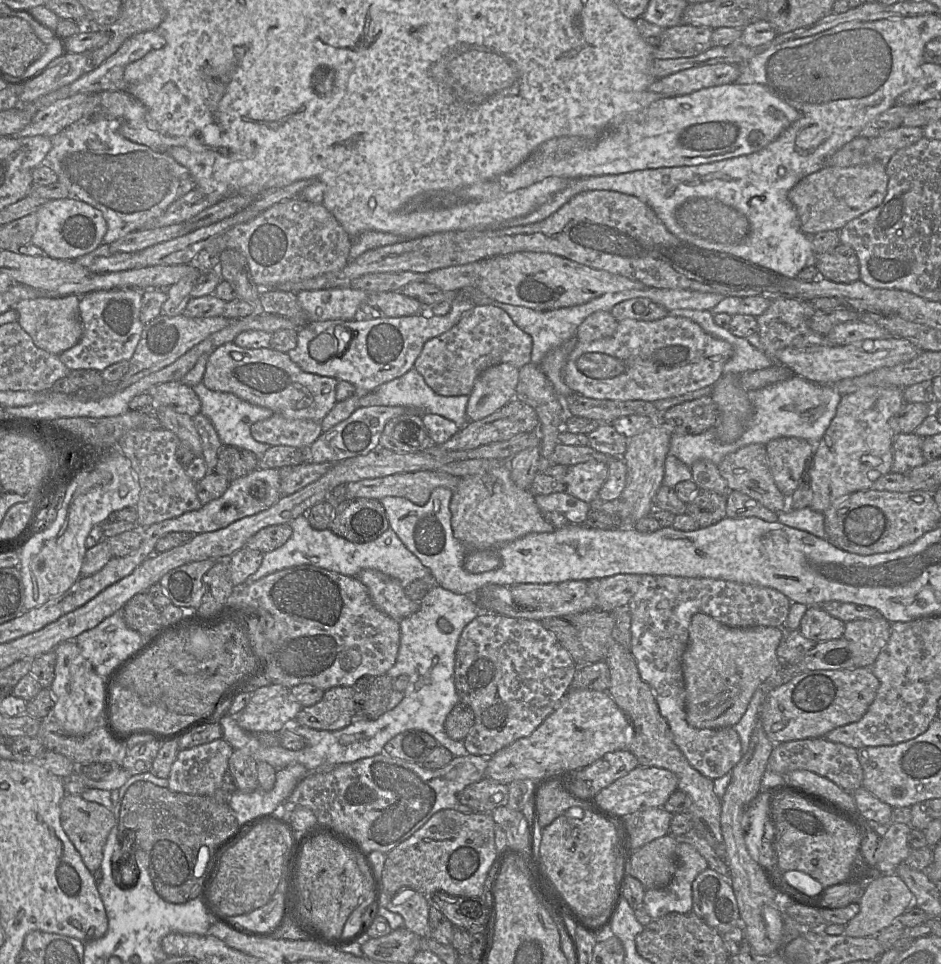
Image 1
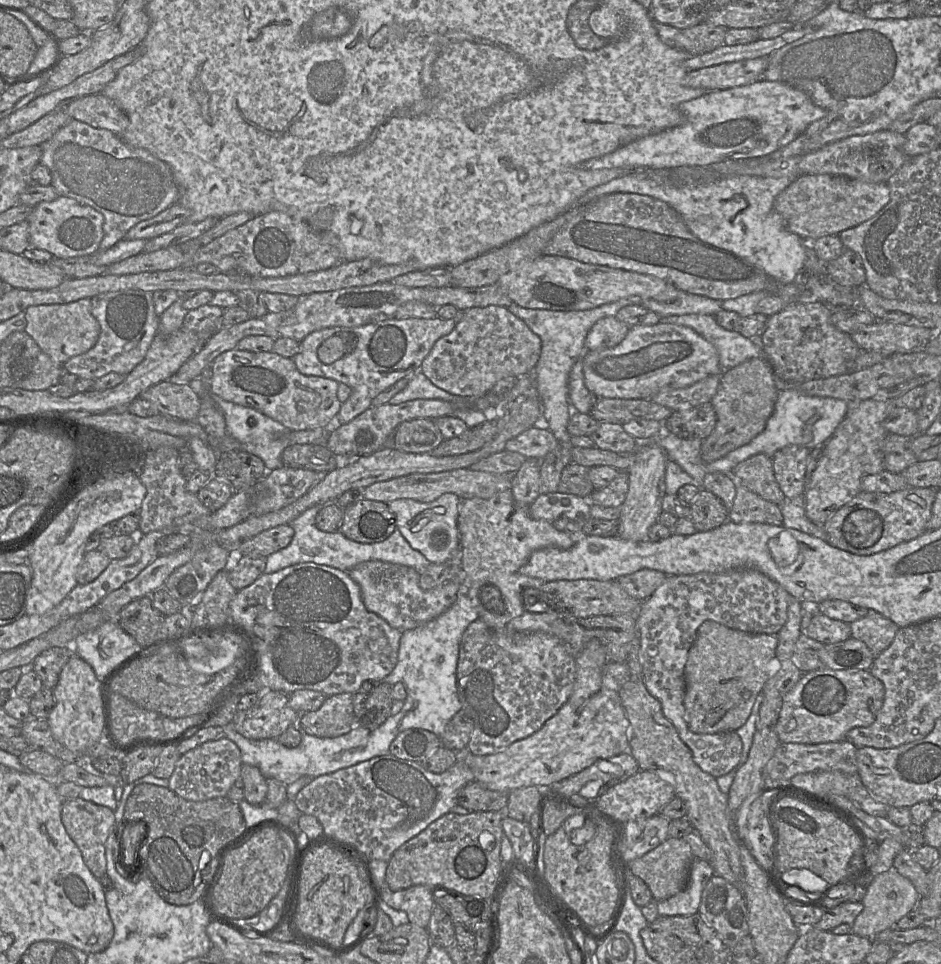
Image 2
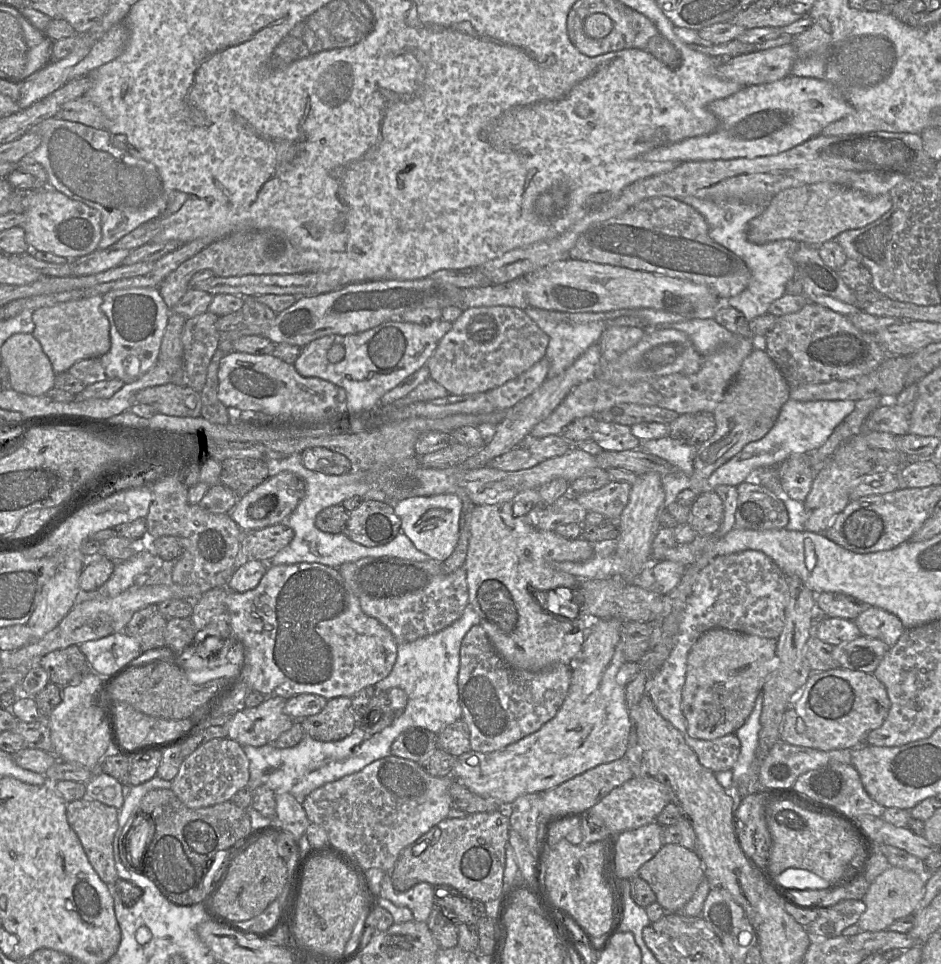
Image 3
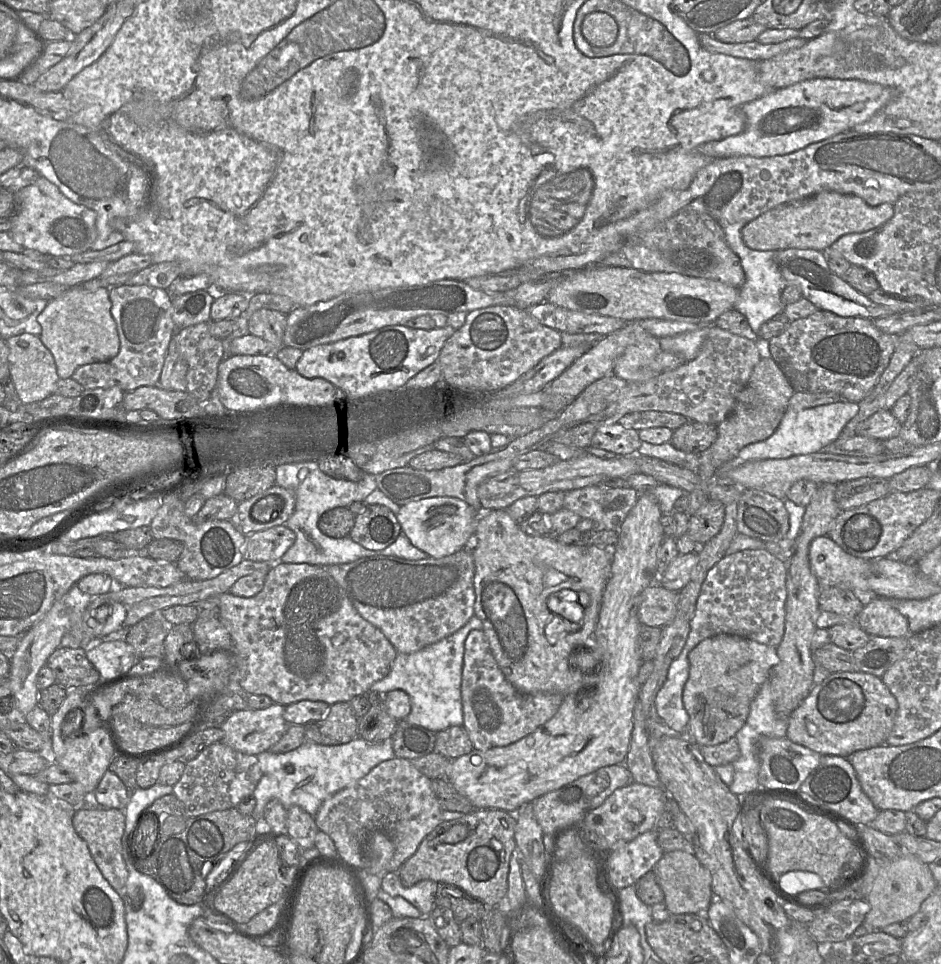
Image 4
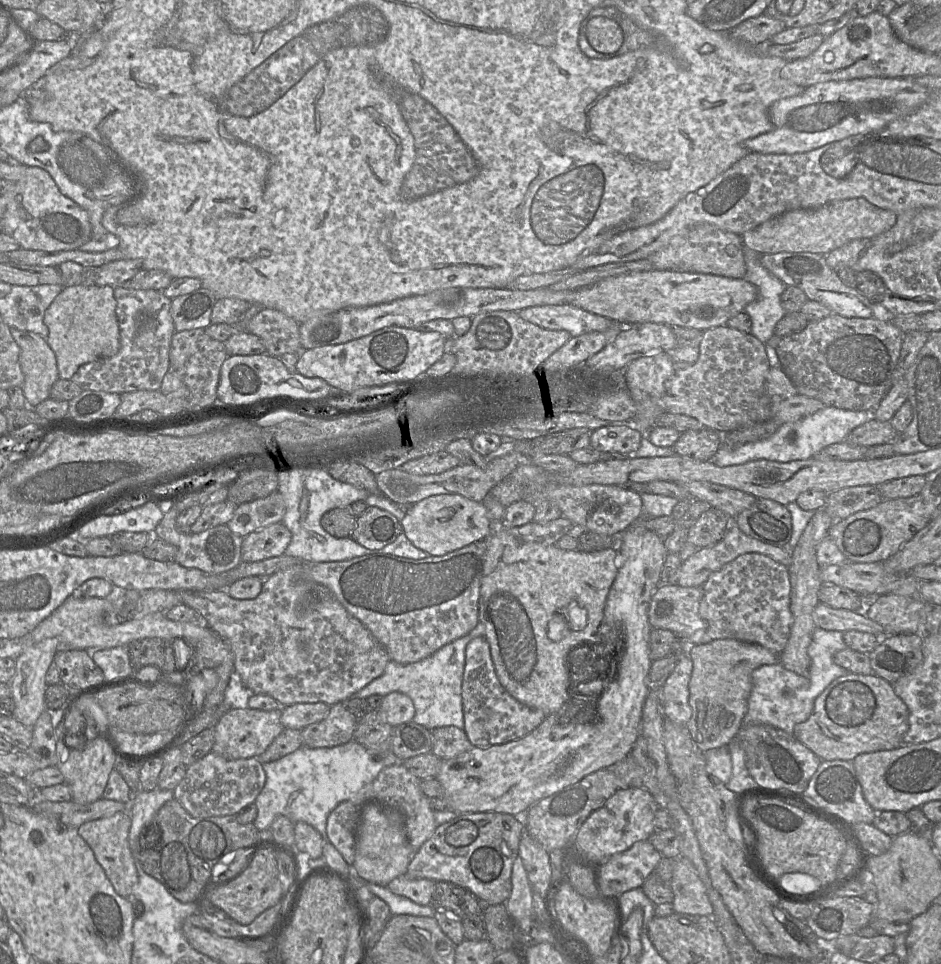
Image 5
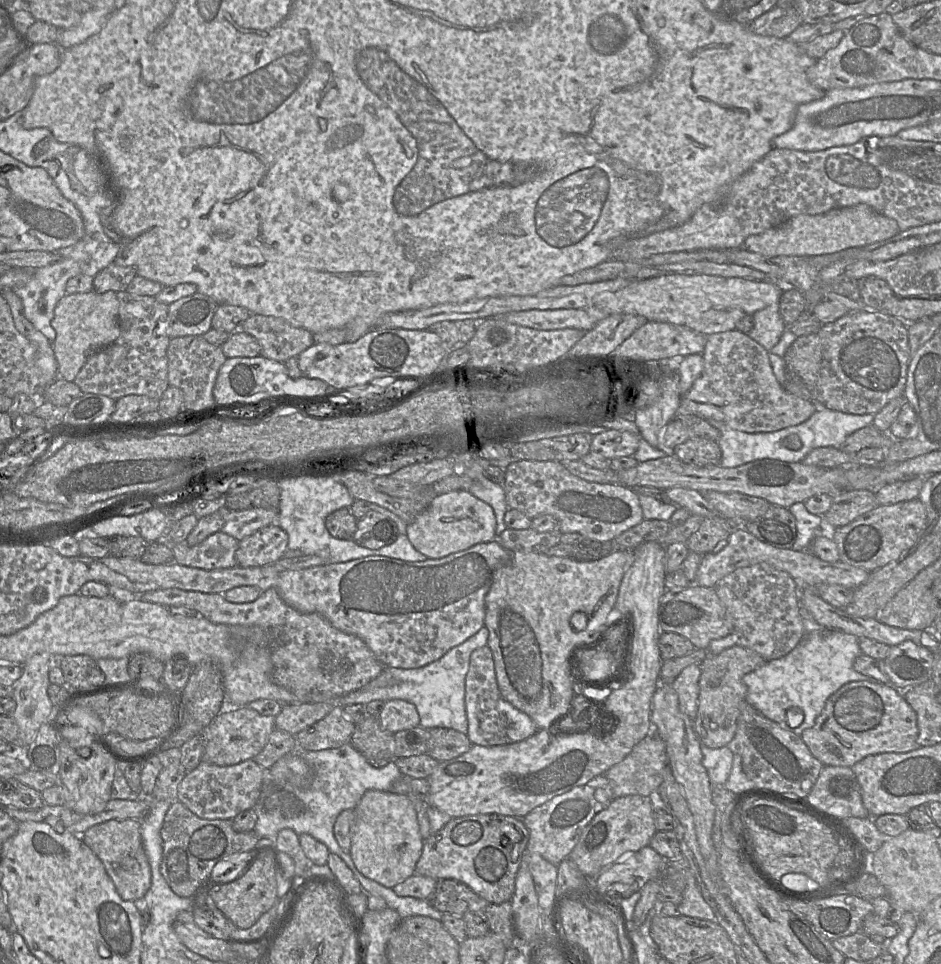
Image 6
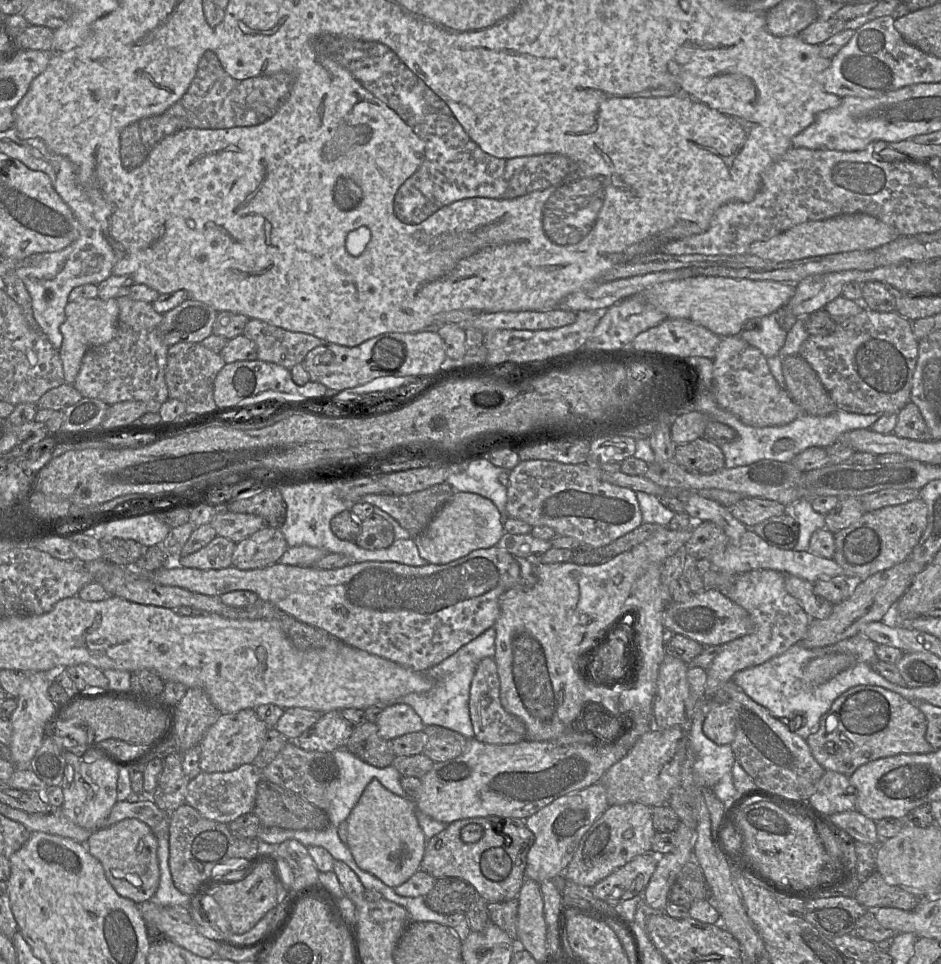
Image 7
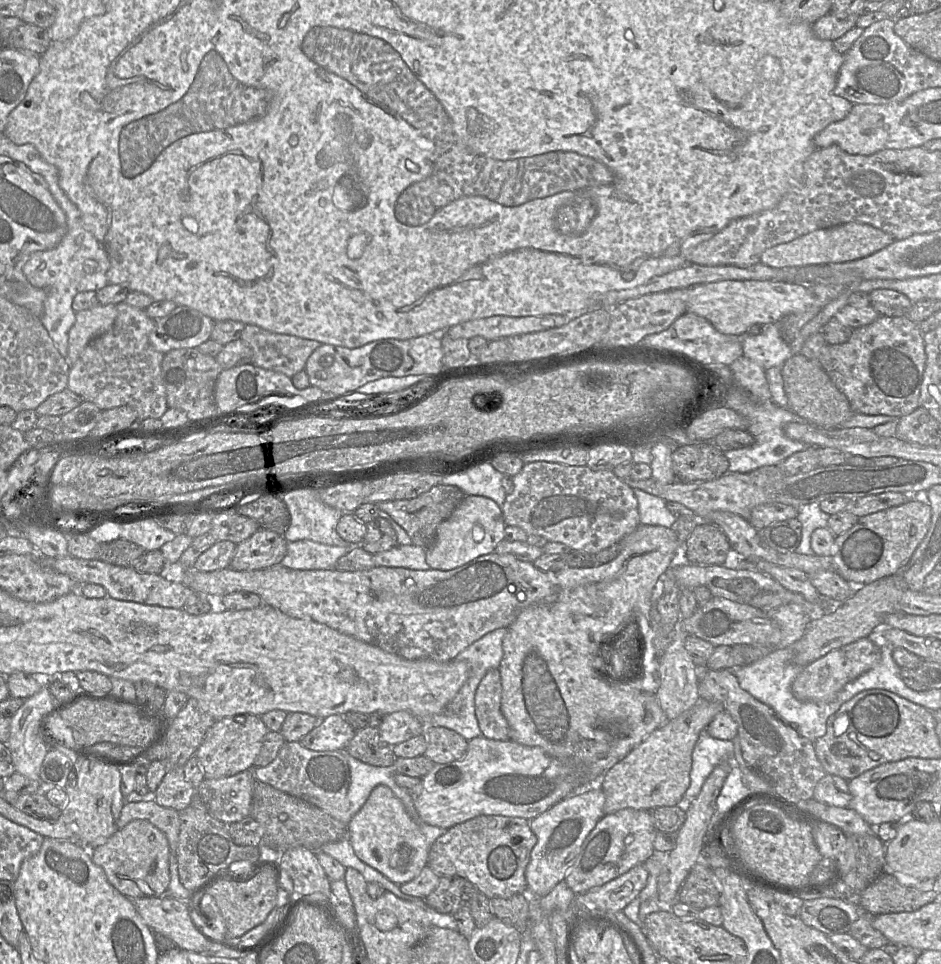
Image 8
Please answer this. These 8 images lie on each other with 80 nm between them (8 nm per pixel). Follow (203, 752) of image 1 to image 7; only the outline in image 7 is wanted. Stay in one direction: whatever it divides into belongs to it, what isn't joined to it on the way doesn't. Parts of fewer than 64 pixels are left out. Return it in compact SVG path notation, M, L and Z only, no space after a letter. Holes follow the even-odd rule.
M250 763L228 772L201 771L188 782L185 804L190 805L209 820L229 824L238 817L253 811L257 785L262 779L261 770Z

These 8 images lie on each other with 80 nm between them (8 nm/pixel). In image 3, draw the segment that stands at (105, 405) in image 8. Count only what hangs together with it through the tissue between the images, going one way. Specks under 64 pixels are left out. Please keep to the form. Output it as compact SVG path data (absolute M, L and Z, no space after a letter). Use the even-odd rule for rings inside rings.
M126 288L105 293L101 310L110 323L110 350L99 357L83 359L73 364L68 372L86 385L120 379L124 383L136 381L159 360L163 335L171 309L158 288Z

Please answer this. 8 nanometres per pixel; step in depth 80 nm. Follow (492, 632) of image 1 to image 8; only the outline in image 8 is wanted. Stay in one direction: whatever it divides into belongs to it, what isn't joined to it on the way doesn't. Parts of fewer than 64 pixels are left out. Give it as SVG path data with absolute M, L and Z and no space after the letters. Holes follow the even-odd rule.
M489 669L474 697L475 715L481 735L493 740L509 740L510 728L501 712L502 683L499 670Z

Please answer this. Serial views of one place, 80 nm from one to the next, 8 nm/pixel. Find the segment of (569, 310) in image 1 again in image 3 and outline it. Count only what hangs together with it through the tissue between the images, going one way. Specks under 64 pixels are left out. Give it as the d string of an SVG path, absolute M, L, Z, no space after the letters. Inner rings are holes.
M533 307L524 309L525 313L548 335L549 343L547 346L545 359L549 362L547 378L553 378L569 368L586 350L596 344L606 327L606 322L614 318L627 315L631 309L618 309L604 312L604 317L586 323L572 323L568 315L573 313L560 312L554 310L543 310Z

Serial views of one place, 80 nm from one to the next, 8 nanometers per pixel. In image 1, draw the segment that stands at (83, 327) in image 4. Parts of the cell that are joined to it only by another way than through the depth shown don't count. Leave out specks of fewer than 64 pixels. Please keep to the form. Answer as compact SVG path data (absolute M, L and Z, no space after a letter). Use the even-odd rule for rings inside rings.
M81 296L43 297L26 299L15 306L18 312L17 322L27 332L34 344L50 353L60 355L76 345L82 335L82 322L79 313Z

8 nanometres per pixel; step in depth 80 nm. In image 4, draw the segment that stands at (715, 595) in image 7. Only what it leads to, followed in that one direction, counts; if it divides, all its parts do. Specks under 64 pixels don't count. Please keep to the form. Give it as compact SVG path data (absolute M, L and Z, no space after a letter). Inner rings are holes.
M654 583L646 587L639 596L638 618L644 625L664 627L675 618L678 602L678 592Z

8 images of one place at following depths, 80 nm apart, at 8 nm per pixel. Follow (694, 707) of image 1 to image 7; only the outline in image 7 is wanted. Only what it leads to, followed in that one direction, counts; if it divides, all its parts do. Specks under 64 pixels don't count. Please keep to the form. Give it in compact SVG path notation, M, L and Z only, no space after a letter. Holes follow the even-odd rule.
M705 701L705 718L702 729L714 743L731 744L736 733L733 710L723 703Z

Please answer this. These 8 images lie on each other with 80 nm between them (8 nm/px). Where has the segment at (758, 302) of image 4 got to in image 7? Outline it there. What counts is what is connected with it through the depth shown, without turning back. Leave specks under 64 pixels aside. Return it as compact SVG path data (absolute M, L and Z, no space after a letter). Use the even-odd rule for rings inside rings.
M776 313L760 318L757 329L742 331L741 337L751 346L759 349L768 359L778 355L786 338L786 331L779 325Z

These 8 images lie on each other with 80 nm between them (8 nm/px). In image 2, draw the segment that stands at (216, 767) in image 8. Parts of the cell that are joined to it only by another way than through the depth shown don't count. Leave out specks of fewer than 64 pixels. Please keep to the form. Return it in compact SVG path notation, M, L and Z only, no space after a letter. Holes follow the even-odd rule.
M265 690L251 708L237 712L233 723L248 739L277 739L290 726L297 725L298 716L288 705L287 694Z

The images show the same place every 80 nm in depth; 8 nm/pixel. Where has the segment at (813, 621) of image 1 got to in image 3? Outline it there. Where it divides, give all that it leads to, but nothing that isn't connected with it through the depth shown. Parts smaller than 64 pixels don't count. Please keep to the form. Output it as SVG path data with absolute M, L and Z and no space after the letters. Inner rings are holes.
M826 616L814 622L813 635L833 646L851 642L862 636L854 621Z

